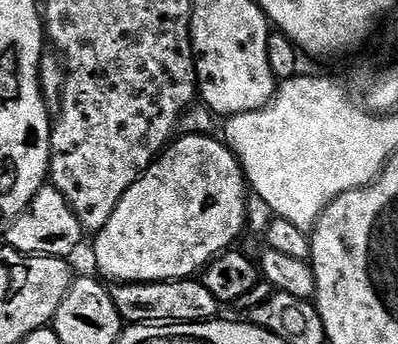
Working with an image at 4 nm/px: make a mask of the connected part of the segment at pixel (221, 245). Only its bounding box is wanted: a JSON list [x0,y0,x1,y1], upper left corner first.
[94,132,249,284]

